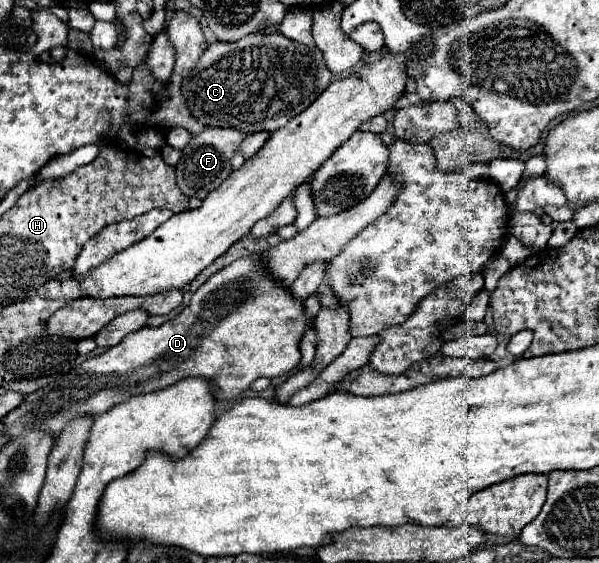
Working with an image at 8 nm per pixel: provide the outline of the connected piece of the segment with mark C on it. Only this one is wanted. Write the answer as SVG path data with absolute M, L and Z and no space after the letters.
M250 34L238 42L214 42L208 44L196 66L182 80L182 96L190 108L190 114L204 126L236 128L244 134L268 130L274 132L300 112L304 112L332 82L318 48L308 48L300 42L286 38L284 34Z

